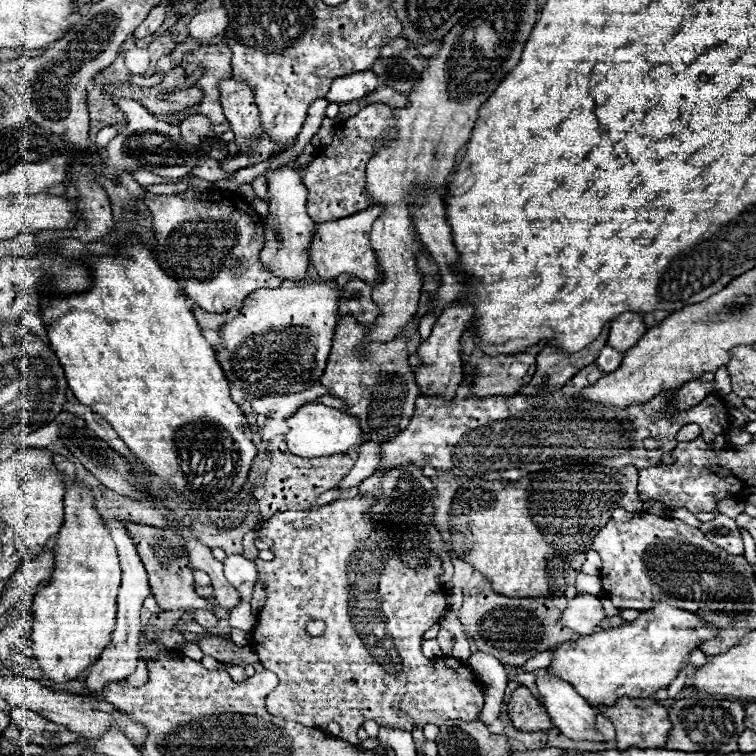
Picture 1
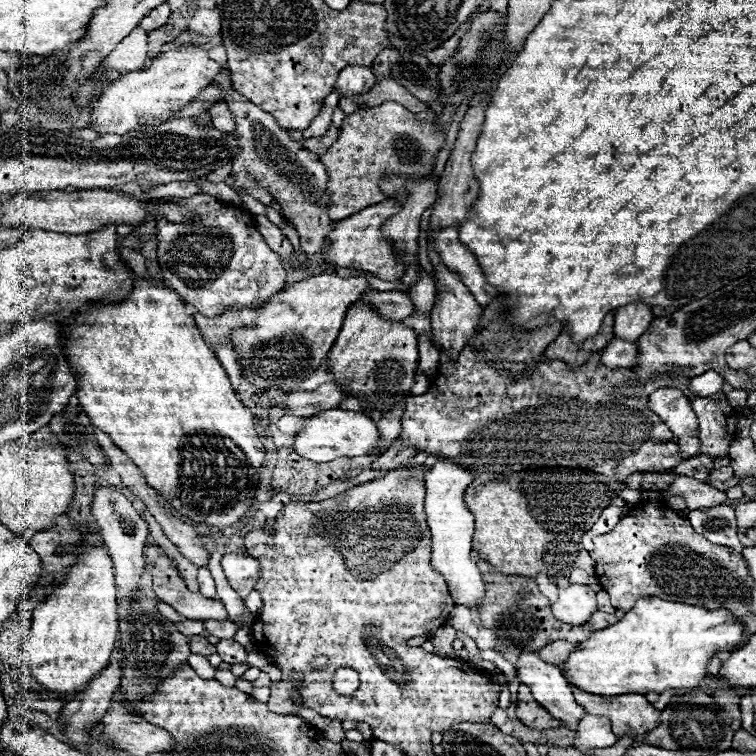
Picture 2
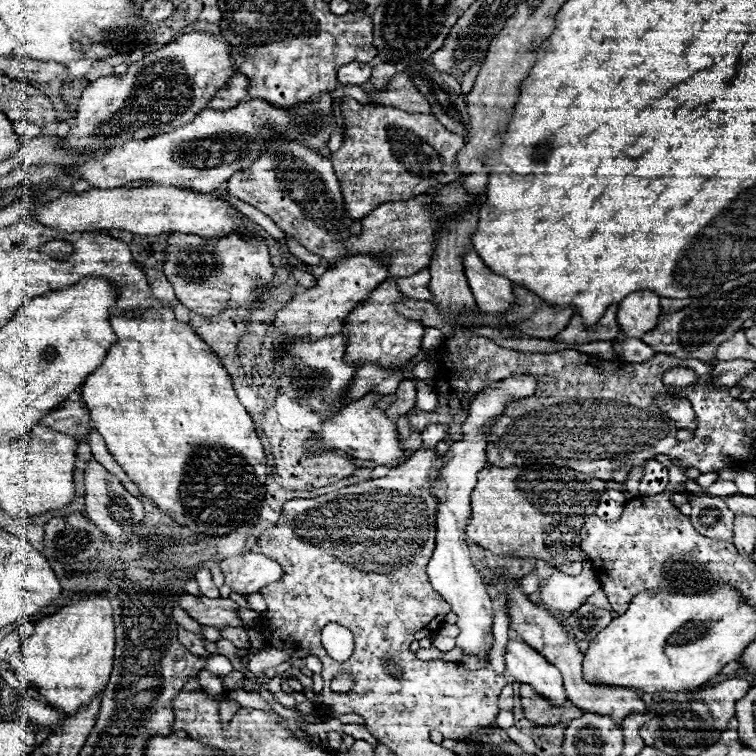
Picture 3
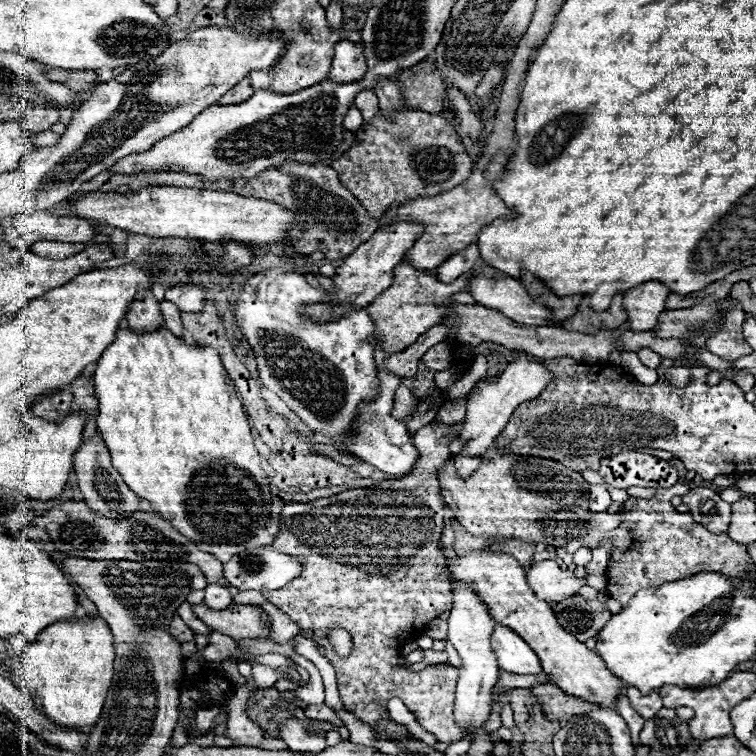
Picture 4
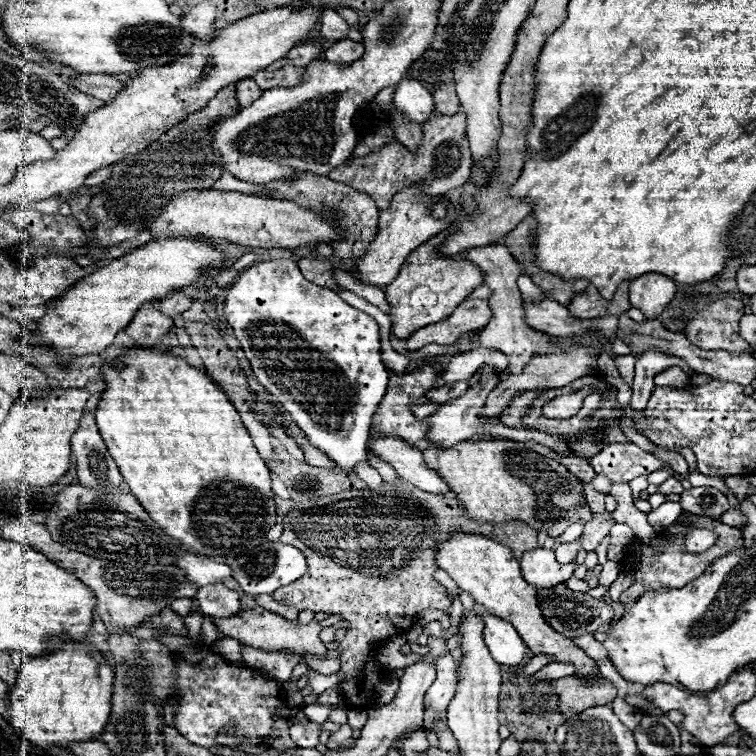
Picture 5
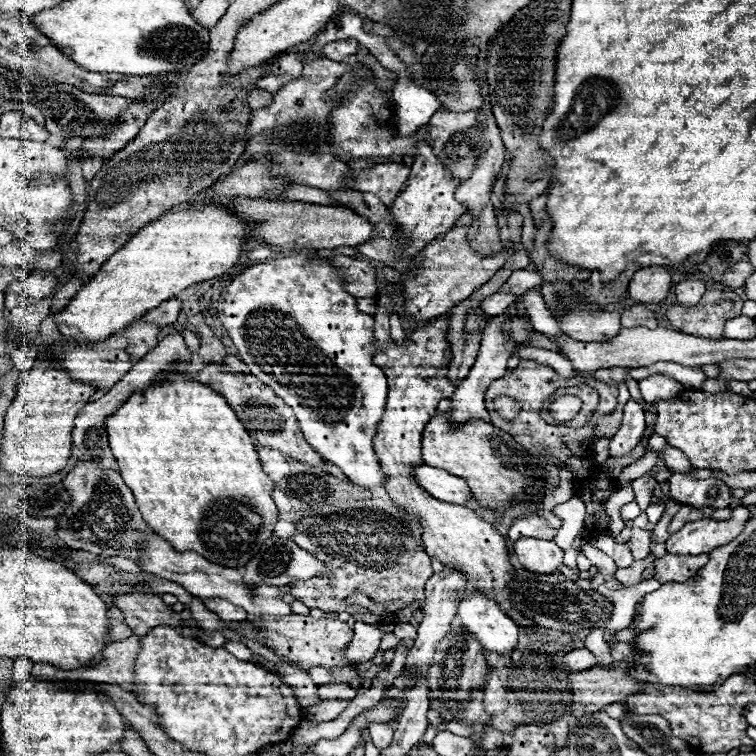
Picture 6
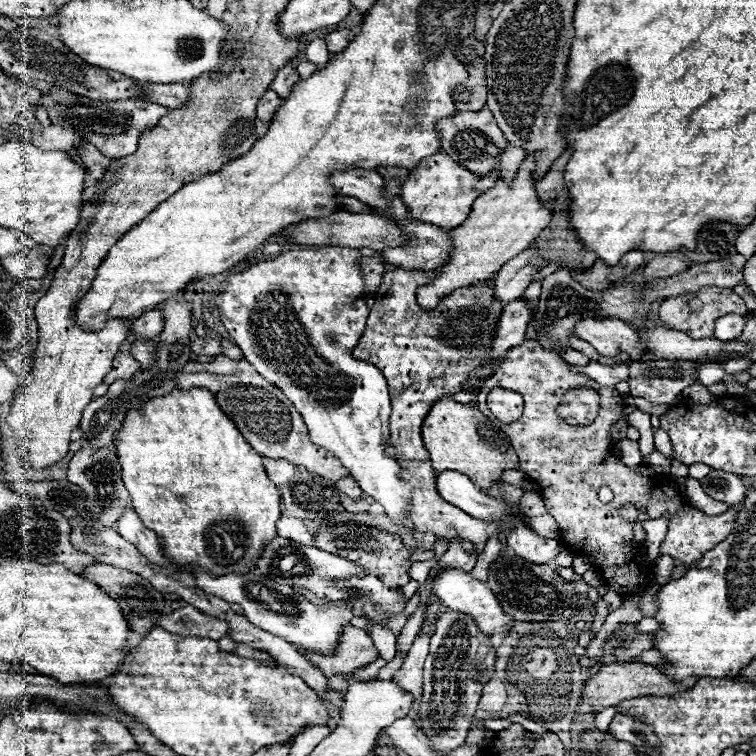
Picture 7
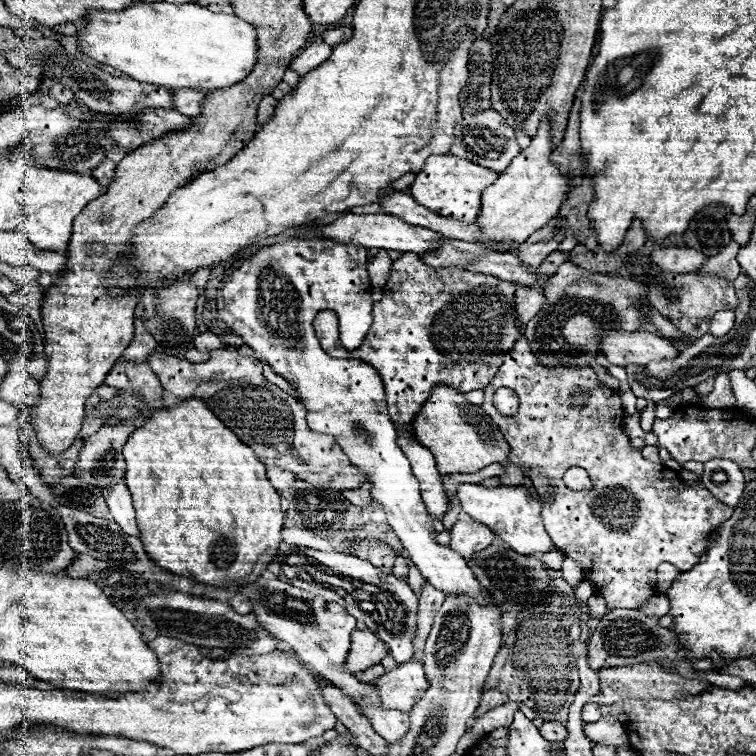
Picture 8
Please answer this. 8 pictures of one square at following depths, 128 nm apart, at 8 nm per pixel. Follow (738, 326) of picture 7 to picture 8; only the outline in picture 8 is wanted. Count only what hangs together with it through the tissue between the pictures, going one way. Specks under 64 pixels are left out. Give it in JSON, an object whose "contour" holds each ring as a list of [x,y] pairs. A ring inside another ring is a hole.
{"contour":[[[720,310],[720,312],[716,312],[714,318],[712,318],[712,324],[710,324],[710,334],[716,336],[716,338],[726,336],[732,330],[734,320],[736,320],[736,316],[734,316],[732,310]]]}

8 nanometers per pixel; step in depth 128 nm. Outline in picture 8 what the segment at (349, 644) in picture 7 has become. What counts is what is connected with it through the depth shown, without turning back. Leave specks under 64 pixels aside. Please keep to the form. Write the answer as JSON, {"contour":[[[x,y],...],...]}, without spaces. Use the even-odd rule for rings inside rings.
{"contour":[[[354,630],[352,632],[352,650],[348,654],[348,664],[344,664],[344,670],[348,672],[360,672],[374,664],[380,664],[380,660],[386,654],[384,642],[376,638],[370,630]]]}

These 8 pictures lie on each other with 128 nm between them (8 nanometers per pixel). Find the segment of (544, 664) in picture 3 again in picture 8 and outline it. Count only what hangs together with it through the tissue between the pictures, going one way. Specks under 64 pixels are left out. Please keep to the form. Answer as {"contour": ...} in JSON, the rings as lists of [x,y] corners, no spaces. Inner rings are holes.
{"contour":[[[284,240],[274,246],[258,248],[258,252],[248,258],[238,270],[228,274],[218,290],[218,314],[226,322],[226,326],[240,334],[244,344],[250,346],[256,352],[256,358],[260,362],[270,364],[270,368],[290,382],[292,388],[298,390],[298,400],[308,408],[308,428],[320,434],[330,434],[336,438],[340,448],[346,452],[352,466],[356,466],[360,472],[368,474],[368,480],[372,484],[370,494],[372,500],[380,502],[386,510],[388,524],[394,528],[398,538],[404,544],[406,554],[416,564],[416,568],[422,572],[422,576],[436,586],[436,590],[444,592],[446,596],[452,594],[464,594],[470,598],[476,598],[476,602],[488,602],[484,598],[484,590],[480,582],[476,580],[474,572],[468,568],[466,560],[460,558],[456,552],[452,552],[448,546],[436,544],[436,532],[432,528],[432,518],[426,514],[426,506],[420,498],[418,480],[414,478],[408,458],[402,454],[400,446],[396,444],[396,430],[388,416],[386,406],[386,394],[380,374],[372,370],[366,362],[358,360],[340,360],[328,356],[314,334],[314,318],[322,310],[334,310],[340,314],[340,338],[344,342],[346,350],[354,350],[362,344],[366,332],[372,324],[372,304],[370,298],[372,286],[366,272],[366,248],[354,246],[354,244],[338,244],[332,240]]]}

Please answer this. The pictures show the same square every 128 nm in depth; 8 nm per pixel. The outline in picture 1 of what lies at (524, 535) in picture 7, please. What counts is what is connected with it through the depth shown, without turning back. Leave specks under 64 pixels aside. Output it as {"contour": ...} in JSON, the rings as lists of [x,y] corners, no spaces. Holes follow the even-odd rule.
{"contour":[[[578,594],[568,602],[568,608],[562,612],[564,626],[572,628],[580,636],[594,634],[604,618],[606,614],[600,598],[592,594]]]}

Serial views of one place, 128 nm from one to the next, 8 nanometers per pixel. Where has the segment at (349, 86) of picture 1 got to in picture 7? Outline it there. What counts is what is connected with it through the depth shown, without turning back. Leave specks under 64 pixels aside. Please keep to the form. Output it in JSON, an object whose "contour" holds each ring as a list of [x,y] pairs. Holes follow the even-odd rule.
{"contour":[[[336,30],[336,32],[330,32],[326,36],[326,44],[328,44],[328,50],[332,54],[342,52],[352,40],[354,40],[354,32],[352,30]]]}

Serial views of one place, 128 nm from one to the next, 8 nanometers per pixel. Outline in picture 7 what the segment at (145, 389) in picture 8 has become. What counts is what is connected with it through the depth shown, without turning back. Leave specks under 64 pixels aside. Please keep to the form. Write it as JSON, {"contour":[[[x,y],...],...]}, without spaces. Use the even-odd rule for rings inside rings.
{"contour":[[[118,352],[118,356],[114,358],[114,368],[110,370],[108,374],[108,386],[112,382],[116,382],[118,378],[122,380],[128,380],[128,378],[134,378],[134,374],[140,370],[140,364],[128,354],[128,352]]]}

